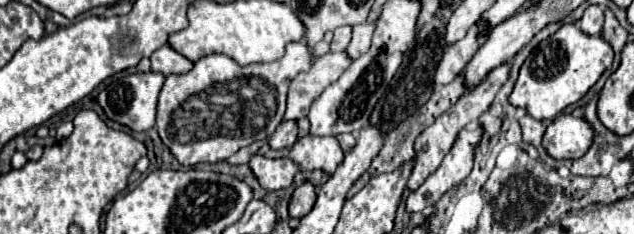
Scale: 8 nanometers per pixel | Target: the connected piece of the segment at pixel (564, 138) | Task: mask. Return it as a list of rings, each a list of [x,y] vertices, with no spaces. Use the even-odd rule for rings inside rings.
[[[569,114],[555,118],[543,134],[543,148],[555,160],[575,160],[583,156],[589,146],[591,126],[583,118]]]

